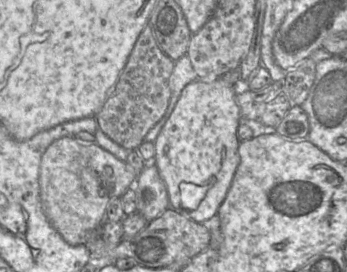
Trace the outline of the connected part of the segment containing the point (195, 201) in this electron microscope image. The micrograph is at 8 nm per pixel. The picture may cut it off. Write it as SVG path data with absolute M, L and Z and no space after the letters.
M222 79L195 80L182 90L172 114L154 142L154 164L167 187L169 208L199 223L217 215L240 164L237 130L241 112L236 96L234 88Z

